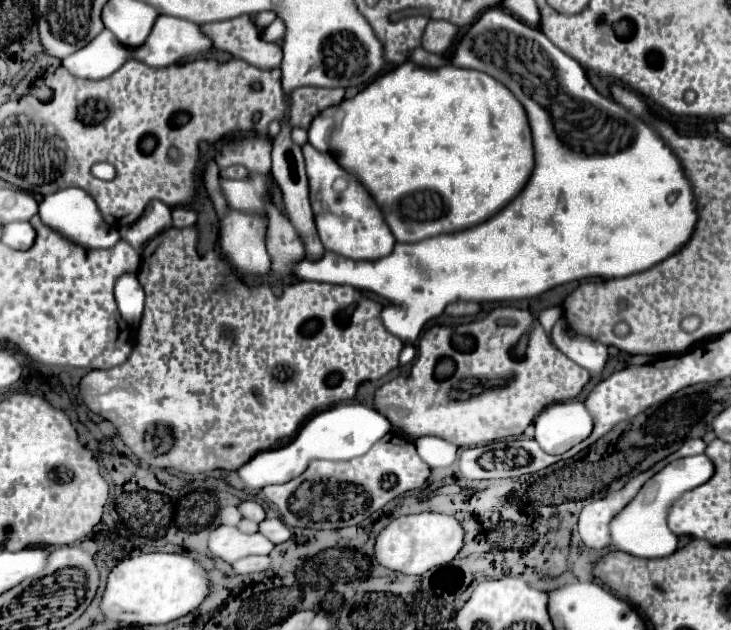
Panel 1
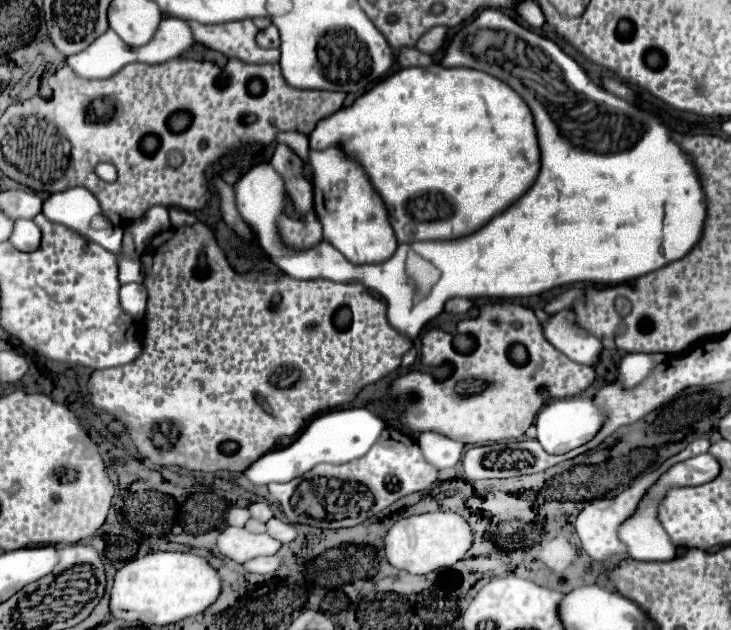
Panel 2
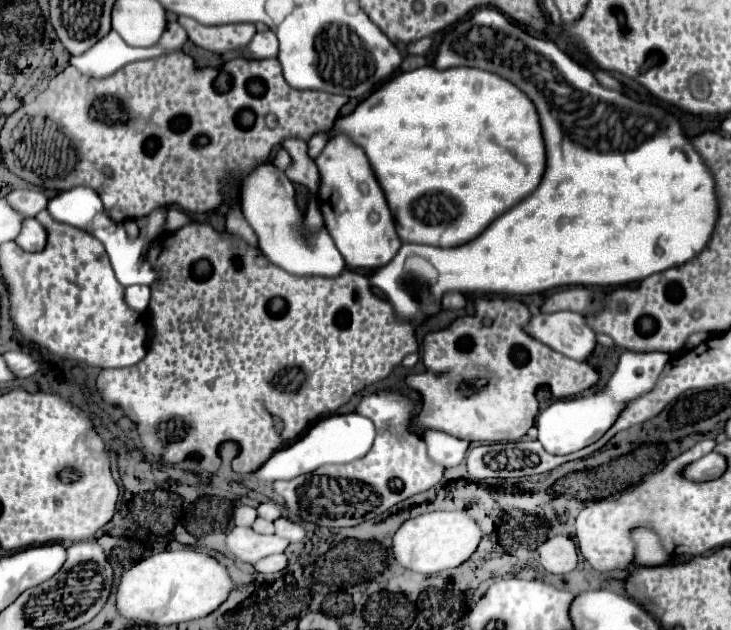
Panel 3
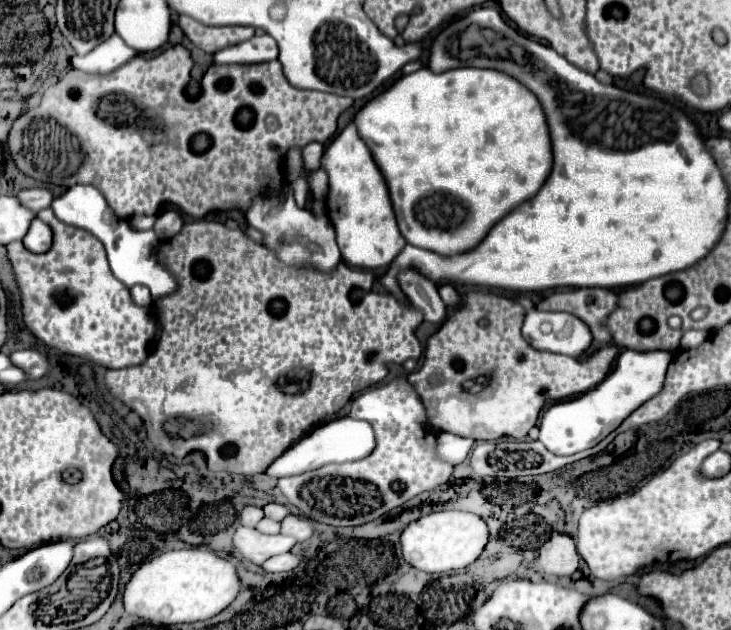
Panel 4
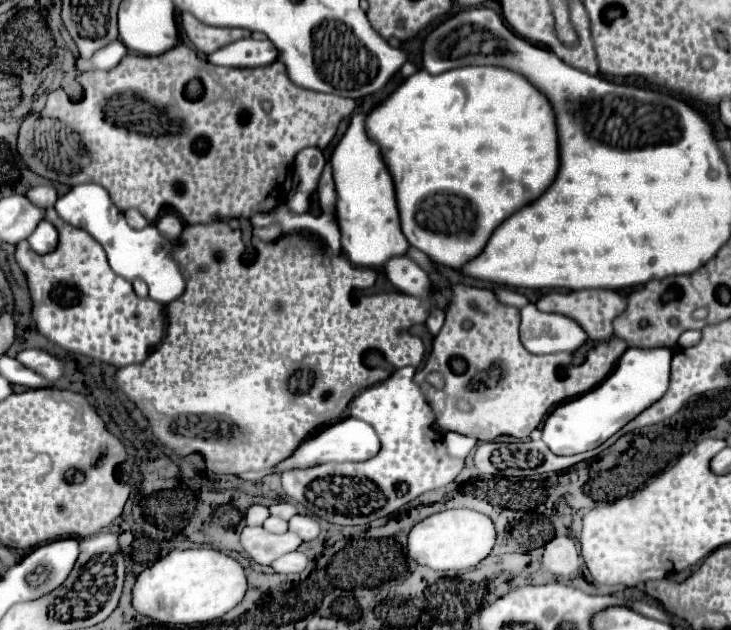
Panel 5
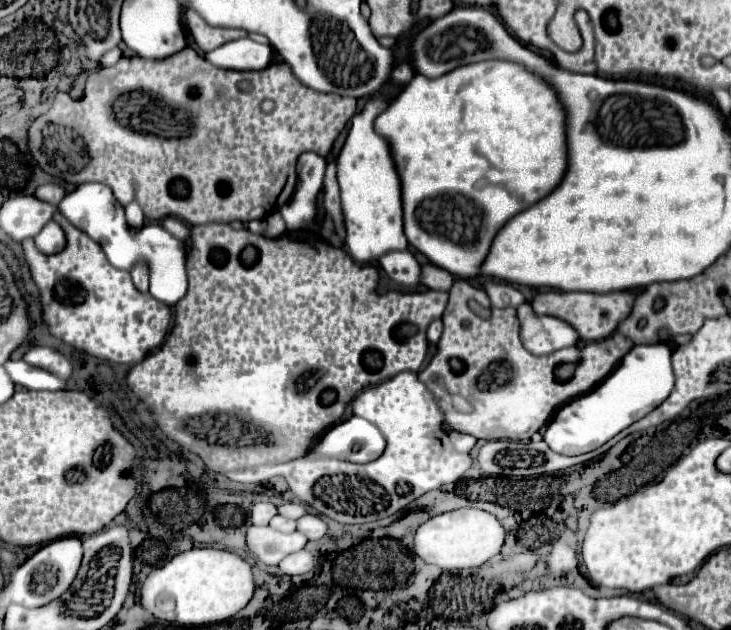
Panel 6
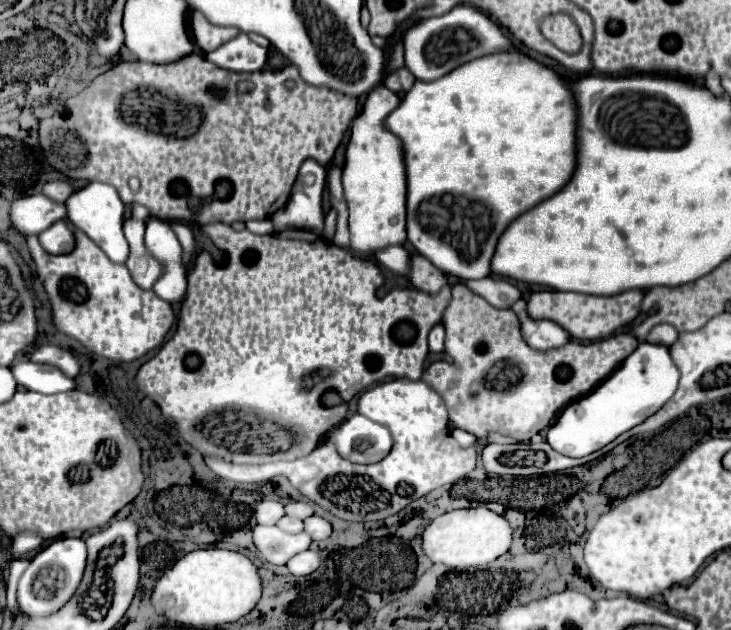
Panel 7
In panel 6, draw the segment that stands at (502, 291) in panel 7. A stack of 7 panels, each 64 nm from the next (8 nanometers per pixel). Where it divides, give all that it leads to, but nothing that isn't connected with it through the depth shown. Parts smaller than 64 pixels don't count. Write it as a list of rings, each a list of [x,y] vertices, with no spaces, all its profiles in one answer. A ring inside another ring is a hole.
[[[490,280],[490,282],[484,282],[482,284],[482,290],[488,294],[490,302],[496,306],[496,308],[516,308],[518,304],[524,302],[524,296],[514,288],[510,286],[508,282],[498,282],[498,280]]]

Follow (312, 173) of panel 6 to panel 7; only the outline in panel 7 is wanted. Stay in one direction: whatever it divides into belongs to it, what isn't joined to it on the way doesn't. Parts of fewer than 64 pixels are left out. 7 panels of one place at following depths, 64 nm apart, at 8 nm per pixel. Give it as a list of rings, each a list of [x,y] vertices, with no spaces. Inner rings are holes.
[[[306,160],[300,168],[298,180],[294,182],[292,194],[284,210],[278,210],[272,216],[274,230],[324,230],[324,210],[322,210],[322,192],[324,192],[326,168],[314,160]]]

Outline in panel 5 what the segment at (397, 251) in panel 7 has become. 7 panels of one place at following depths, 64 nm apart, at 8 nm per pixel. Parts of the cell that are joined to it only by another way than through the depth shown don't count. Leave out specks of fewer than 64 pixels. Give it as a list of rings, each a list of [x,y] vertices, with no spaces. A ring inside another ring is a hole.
[[[394,256],[384,264],[388,280],[404,294],[412,294],[416,298],[430,298],[432,284],[428,274],[408,256]]]

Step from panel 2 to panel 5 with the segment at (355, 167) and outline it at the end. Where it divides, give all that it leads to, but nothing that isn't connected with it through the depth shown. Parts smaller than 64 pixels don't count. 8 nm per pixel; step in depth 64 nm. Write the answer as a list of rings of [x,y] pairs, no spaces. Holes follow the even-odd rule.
[[[354,114],[350,126],[332,152],[332,170],[338,192],[336,218],[342,232],[342,252],[356,266],[378,268],[392,256],[404,254],[410,244],[400,230],[398,204],[392,176],[378,144],[366,134],[366,114]]]

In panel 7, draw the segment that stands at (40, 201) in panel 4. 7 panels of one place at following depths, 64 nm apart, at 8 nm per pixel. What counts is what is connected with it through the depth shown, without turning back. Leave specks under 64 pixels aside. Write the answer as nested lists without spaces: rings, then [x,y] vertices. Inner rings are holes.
[[[66,180],[48,182],[48,184],[44,184],[44,188],[42,188],[42,194],[48,196],[48,198],[52,198],[52,200],[56,200],[56,202],[66,202],[66,200],[72,196],[72,192],[74,192],[74,188],[72,188],[72,184],[66,182]]]

